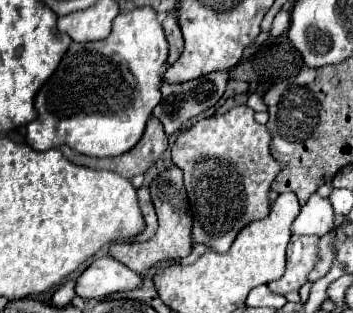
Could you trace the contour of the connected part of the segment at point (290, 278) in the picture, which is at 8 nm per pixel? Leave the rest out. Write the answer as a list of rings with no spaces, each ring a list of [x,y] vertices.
[[[293,235],[287,247],[287,271],[267,287],[275,295],[299,291],[319,259],[319,235]]]

